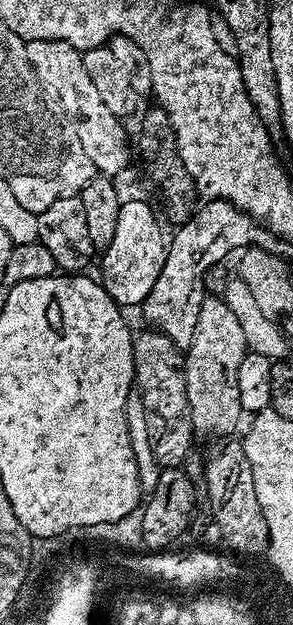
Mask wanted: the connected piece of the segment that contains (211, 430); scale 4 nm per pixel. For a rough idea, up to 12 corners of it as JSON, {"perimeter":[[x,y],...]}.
{"perimeter":[[206,295],[183,356],[198,437],[229,436],[243,412],[243,330]]}

